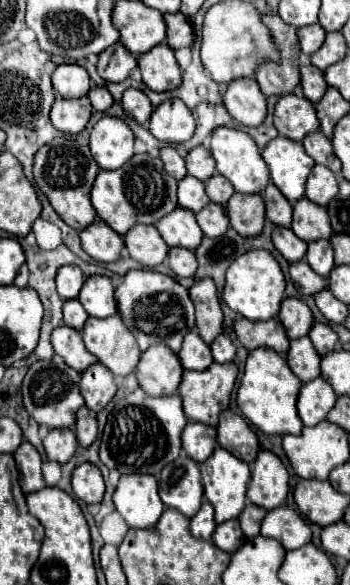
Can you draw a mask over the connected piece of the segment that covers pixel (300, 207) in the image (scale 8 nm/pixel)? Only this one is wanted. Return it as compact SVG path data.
M308 198L298 200L294 204L292 230L304 242L330 238L332 236L332 226L330 226L328 210L324 206L318 206L318 204L310 202Z

